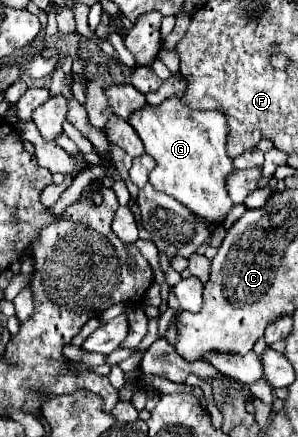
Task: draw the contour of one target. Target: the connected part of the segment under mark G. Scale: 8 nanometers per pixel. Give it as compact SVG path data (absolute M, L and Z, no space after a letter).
M171 96L157 106L145 104L141 110L133 112L127 122L141 138L145 154L149 154L157 162L155 170L149 174L149 182L157 190L185 204L203 220L221 224L227 212L233 208L233 202L229 200L225 188L225 176L229 176L229 172L235 172L233 162L225 152L225 114L193 110L185 106L179 96Z

